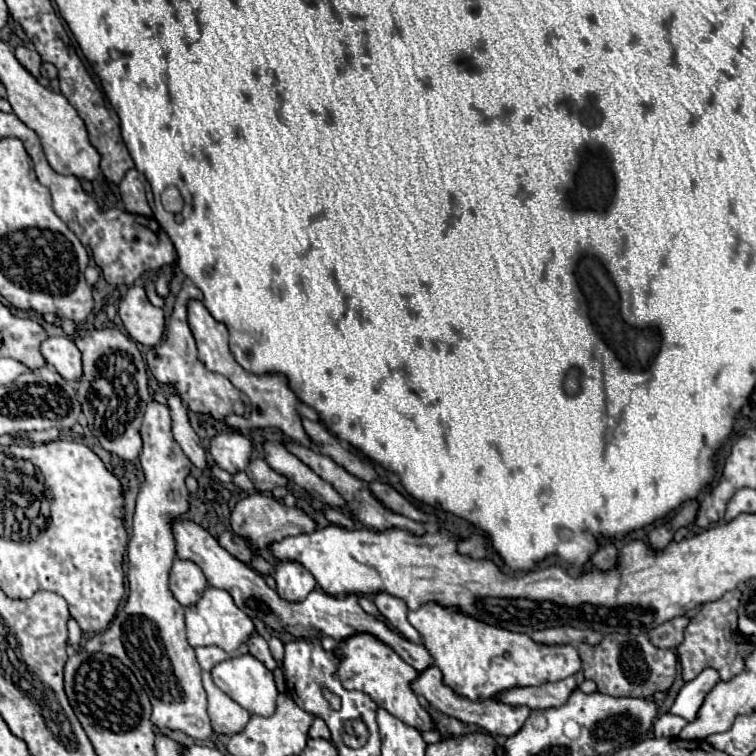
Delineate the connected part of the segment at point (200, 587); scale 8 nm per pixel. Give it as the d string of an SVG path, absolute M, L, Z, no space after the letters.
M175 558L173 568L171 568L169 586L171 586L173 596L179 600L179 604L189 606L201 598L203 590L207 588L207 580L195 562Z

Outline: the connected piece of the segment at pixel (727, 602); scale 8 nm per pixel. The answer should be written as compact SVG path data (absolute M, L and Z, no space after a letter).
M733 590L727 592L721 600L701 606L695 616L689 620L685 628L685 640L677 648L679 664L681 664L681 678L685 682L697 678L701 670L715 668L721 676L721 680L731 680L733 676L741 674L745 670L745 658L753 652L755 644L741 636L737 628L737 606L739 606L741 592Z

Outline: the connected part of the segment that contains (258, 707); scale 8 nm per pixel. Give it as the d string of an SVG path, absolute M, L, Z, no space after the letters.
M241 654L241 656L233 656L229 660L223 660L219 664L215 664L211 668L211 678L213 682L229 696L233 698L237 704L241 704L245 710L249 710L251 714L259 714L259 716L271 716L275 712L275 698L277 698L277 686L273 680L273 672L267 670L265 666L261 666L261 662L257 662L257 658L253 658L251 654Z

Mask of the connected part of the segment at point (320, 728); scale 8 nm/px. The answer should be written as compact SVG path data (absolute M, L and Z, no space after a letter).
M313 716L313 724L309 728L309 738L325 738L325 740L331 740L331 734L329 734L329 728L325 726L325 722L317 716Z

